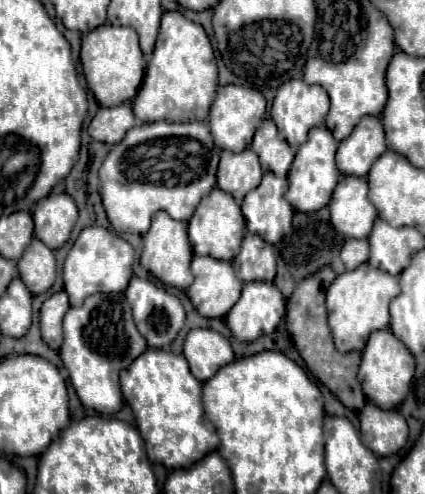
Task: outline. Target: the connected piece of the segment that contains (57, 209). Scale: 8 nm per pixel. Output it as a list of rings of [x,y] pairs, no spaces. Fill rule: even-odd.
[[[51,194],[39,200],[33,208],[35,238],[39,238],[49,248],[61,248],[75,226],[77,206],[69,194]]]

